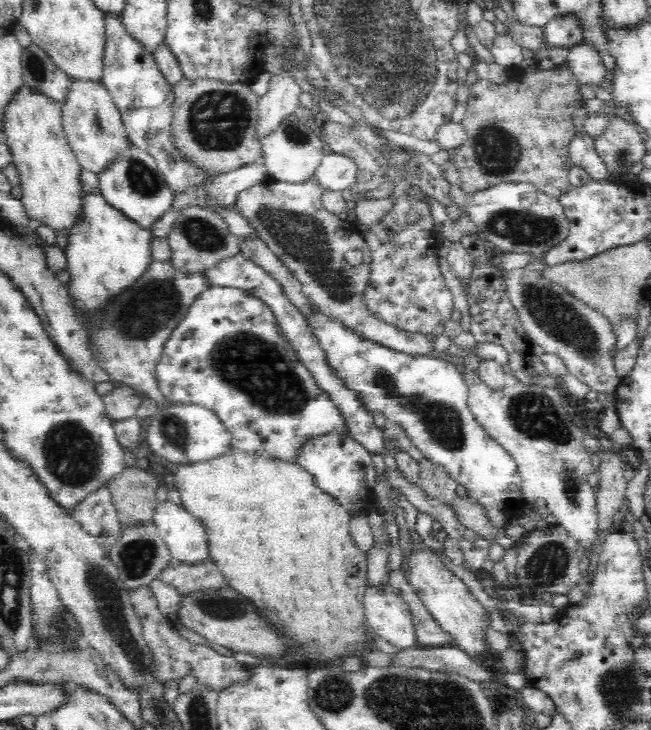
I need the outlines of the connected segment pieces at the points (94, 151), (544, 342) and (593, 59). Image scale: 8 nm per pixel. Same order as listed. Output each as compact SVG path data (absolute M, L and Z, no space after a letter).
M70 79L61 103L62 126L67 142L84 170L97 173L128 143L120 111L102 82Z
M529 269L505 271L504 287L531 344L539 344L546 354L562 359L566 372L576 376L589 390L606 394L615 392L621 384L614 369L617 334L605 314L574 297L561 284L550 282Z
M583 42L571 45L566 50L567 56L564 64L578 82L600 86L607 70L596 50L592 46L583 44Z

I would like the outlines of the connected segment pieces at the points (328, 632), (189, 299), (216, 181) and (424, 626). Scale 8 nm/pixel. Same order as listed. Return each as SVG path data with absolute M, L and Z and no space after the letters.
M228 444L226 450L222 450L222 454L200 460L200 462L188 462L176 464L176 470L170 481L171 486L180 492L181 506L190 512L194 517L198 518L205 529L207 538L209 558L214 561L216 567L225 575L225 582L230 588L238 591L238 594L250 598L256 606L268 608L266 610L266 618L270 618L272 622L278 622L278 627L286 624L286 630L290 630L290 634L294 634L294 640L300 644L300 649L310 661L321 659L332 659L343 654L356 652L365 646L365 630L364 622L365 612L362 606L362 598L364 594L364 582L366 582L367 574L367 556L365 556L351 540L349 534L349 519L352 514L333 495L322 491L318 487L313 474L308 470L304 470L295 460L282 458L276 454L270 454L269 450L254 450L254 452L246 452L241 447Z
M154 260L146 264L146 270L119 294L106 298L96 307L78 305L70 296L80 322L86 328L91 351L98 364L111 380L131 386L153 398L158 405L165 396L156 385L156 369L161 363L166 341L186 316L189 306L208 284L202 272L180 270L170 260Z
M263 160L219 174L209 182L209 188L205 190L205 198L213 198L213 202L235 203L240 192L260 184L268 176L269 172Z
M401 570L392 572L388 577L390 587L404 599L413 618L413 626L417 635L417 646L442 647L453 643L450 633L446 633L424 606L416 591L404 580Z

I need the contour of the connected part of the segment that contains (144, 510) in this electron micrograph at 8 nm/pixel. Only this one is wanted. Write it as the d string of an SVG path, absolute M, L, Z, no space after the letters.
M131 465L112 476L108 488L111 502L117 510L121 533L153 521L154 509L158 504L155 492L159 486L150 473Z

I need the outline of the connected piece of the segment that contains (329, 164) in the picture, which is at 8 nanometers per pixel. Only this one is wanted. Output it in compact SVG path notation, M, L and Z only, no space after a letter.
M326 154L314 175L325 189L342 191L357 179L357 169L356 163L346 156Z

